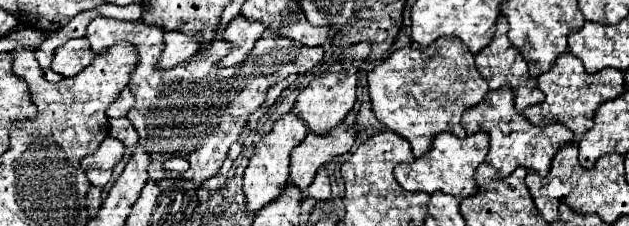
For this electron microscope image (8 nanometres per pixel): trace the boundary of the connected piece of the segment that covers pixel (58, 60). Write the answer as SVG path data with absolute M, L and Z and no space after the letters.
M85 37L69 39L65 45L55 49L51 69L55 73L61 73L63 77L67 77L67 75L75 75L75 73L83 71L93 59L95 59L95 53Z

